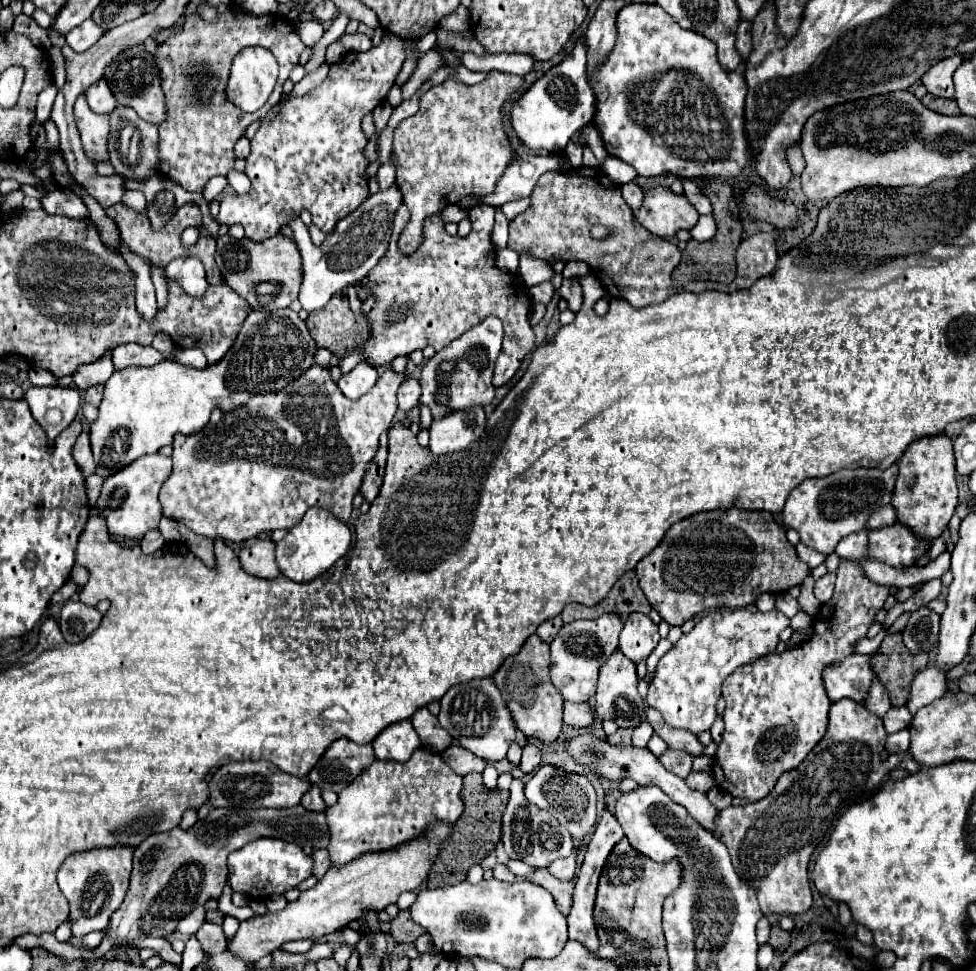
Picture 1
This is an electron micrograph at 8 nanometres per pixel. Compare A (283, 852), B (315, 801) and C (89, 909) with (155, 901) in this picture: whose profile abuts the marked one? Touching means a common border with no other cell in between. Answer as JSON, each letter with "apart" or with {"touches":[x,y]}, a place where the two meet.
{"A":{"touches":[256,839]},"B":{"touches":[310,810]},"C":{"touches":[126,891]}}

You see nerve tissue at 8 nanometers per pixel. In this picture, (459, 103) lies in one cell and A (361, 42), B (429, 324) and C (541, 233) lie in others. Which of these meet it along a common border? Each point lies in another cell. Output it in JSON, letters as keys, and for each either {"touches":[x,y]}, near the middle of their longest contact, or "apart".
{"A":"apart","B":{"touches":[407,227]},"C":"apart"}

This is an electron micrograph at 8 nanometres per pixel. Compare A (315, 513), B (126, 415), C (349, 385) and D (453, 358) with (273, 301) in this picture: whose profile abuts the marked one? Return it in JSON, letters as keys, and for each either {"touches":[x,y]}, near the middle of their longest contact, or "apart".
{"A":"apart","B":{"touches":[270,310]},"C":"apart","D":"apart"}

